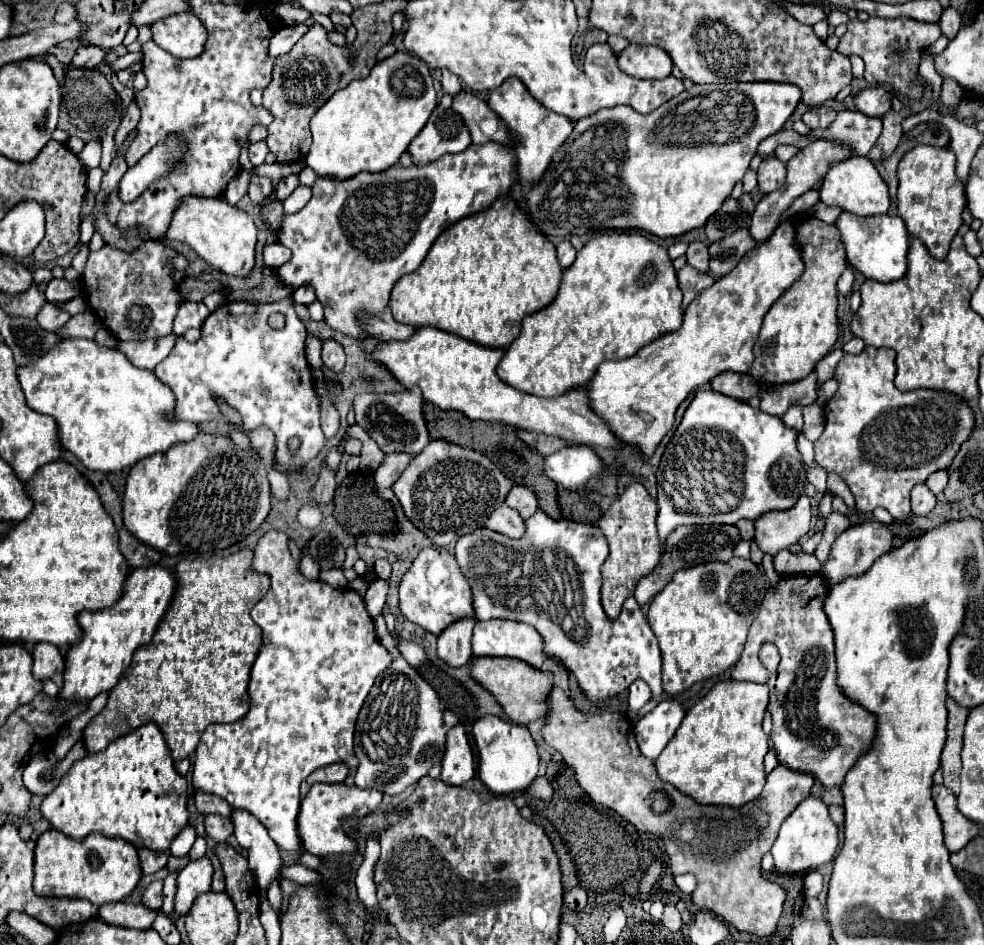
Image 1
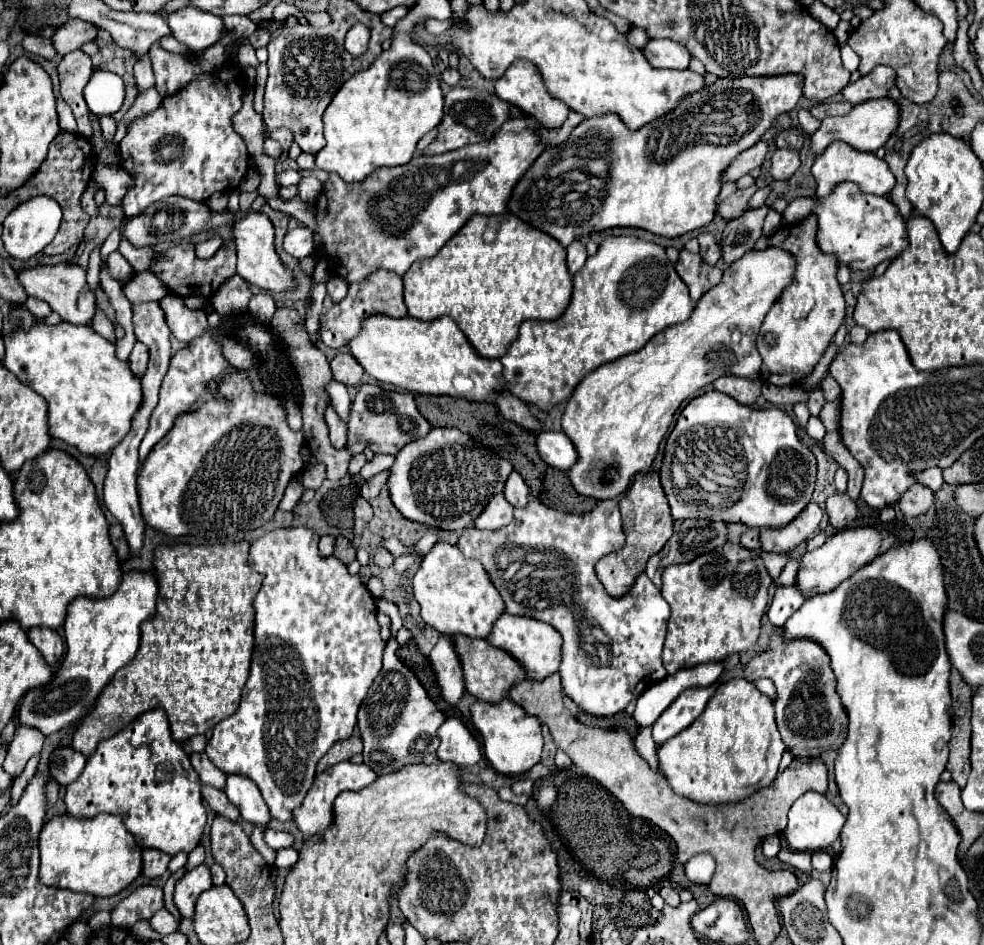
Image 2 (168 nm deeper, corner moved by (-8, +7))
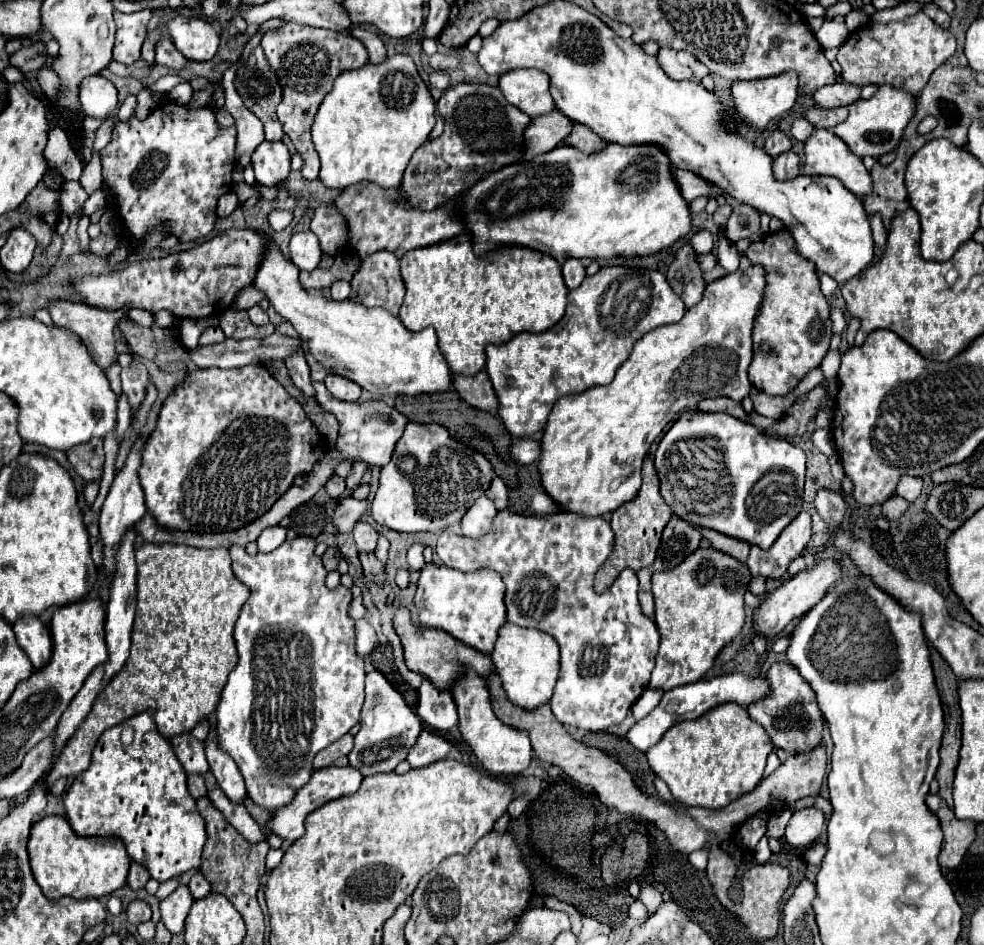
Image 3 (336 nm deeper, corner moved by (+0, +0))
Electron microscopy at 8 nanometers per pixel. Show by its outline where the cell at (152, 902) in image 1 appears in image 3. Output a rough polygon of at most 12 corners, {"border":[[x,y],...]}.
{"border":[[142,900],[130,902],[128,922],[150,920],[150,906]]}

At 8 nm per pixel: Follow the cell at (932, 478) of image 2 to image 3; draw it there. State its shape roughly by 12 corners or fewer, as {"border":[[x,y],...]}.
{"border":[[902,476],[896,496],[914,502],[922,492],[922,480]]}

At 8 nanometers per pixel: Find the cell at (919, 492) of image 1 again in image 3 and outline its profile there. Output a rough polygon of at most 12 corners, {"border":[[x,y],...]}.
{"border":[[892,496],[882,504],[882,516],[896,520],[908,508],[906,500]]}

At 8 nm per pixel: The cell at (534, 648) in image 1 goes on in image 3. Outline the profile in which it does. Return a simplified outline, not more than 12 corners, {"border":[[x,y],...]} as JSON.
{"border":[[506,622],[490,654],[514,706],[550,702],[556,640]]}

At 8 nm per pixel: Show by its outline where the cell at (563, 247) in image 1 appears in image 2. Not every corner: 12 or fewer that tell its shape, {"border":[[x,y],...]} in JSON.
{"border":[[582,241],[566,247],[570,273],[580,271],[588,257]]}

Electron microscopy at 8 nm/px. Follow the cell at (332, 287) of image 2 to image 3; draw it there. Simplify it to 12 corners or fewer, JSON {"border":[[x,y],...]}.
{"border":[[334,282],[330,290],[334,300],[350,296],[350,282]]}

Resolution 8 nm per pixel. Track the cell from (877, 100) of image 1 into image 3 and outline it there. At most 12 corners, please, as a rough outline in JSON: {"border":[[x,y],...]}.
{"border":[[848,82],[818,88],[812,94],[822,108],[848,106],[860,98],[860,88]]}

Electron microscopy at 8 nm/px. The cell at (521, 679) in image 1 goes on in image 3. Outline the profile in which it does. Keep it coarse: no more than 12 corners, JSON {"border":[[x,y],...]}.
{"border":[[394,614],[408,670],[448,690],[466,666],[482,678],[490,656],[444,630],[414,626]]}

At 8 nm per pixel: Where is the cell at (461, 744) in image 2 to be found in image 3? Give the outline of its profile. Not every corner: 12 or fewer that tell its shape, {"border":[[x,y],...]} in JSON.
{"border":[[422,730],[408,764],[422,768],[448,756],[452,744]]}

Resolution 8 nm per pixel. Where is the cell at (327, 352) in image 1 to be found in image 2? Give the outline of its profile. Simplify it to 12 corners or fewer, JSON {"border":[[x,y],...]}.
{"border":[[350,353],[330,361],[334,379],[358,385],[362,365]]}

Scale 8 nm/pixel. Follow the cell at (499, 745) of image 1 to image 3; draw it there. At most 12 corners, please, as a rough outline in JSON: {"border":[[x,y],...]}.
{"border":[[462,674],[450,694],[460,734],[494,776],[532,760],[530,738],[502,726],[486,682]]}

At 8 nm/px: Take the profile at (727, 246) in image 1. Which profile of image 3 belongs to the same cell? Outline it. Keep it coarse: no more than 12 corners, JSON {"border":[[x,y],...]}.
{"border":[[746,204],[734,206],[726,228],[738,242],[760,230],[760,214]]}

